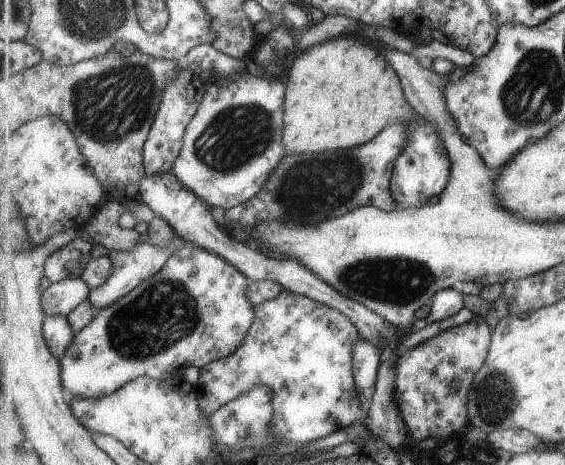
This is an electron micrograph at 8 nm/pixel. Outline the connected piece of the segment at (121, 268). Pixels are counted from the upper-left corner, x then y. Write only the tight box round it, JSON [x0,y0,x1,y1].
[89,238,175,314]

